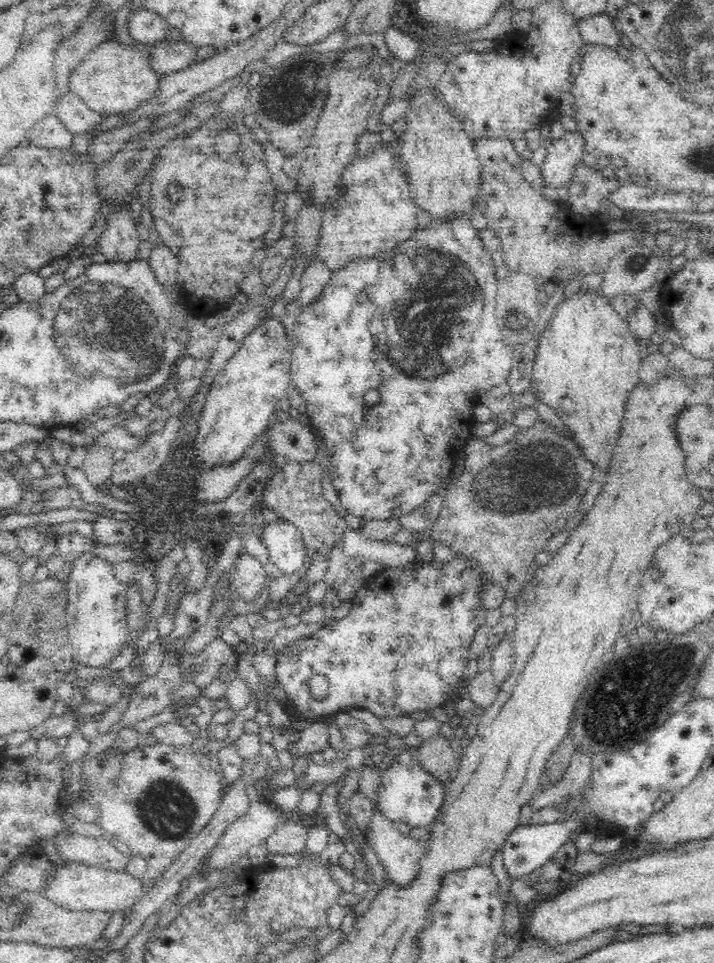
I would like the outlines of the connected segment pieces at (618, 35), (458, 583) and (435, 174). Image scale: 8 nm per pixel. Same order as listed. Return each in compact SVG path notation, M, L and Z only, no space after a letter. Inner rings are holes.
M605 12L575 20L580 30L580 37L585 44L598 44L616 49L623 40L622 32L613 23L613 18Z
M458 554L454 561L446 565L440 565L436 562L414 561L411 565L408 564L404 567L387 568L377 572L372 578L366 579L364 585L351 594L350 601L352 607L349 609L346 617L335 621L333 624L315 628L310 632L307 631L303 636L295 636L291 644L286 645L282 652L278 652L276 656L275 680L281 685L285 696L287 696L287 704L282 704L286 713L290 718L322 719L332 716L339 711L347 712L352 707L359 707L364 710L370 710L372 714L379 718L392 717L399 719L403 714L422 712L422 710L431 712L433 709L441 708L452 698L450 694L454 692L454 688L462 681L464 671L466 671L466 666L469 662L470 644L472 644L474 632L481 625L486 624L484 618L488 608L482 607L482 601L480 601L482 577L481 569L472 560ZM315 674L324 676L329 682L328 695L322 700L314 699L310 691L308 691L308 685L306 684L310 677Z
M420 89L409 97L406 130L399 135L400 158L409 180L413 201L434 219L450 215L471 216L474 202L479 201L482 168L475 153L474 141L462 123L446 107L438 89Z

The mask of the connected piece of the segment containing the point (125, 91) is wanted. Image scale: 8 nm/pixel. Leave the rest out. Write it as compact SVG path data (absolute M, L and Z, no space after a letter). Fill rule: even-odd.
M120 37L96 46L74 68L69 90L95 112L105 115L128 114L156 96L160 80L162 76L152 69L150 59L141 46Z

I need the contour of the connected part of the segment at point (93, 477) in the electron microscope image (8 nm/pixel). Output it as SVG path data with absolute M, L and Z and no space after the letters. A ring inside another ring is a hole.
M99 445L87 450L82 468L92 485L101 487L108 484L116 461L114 451Z

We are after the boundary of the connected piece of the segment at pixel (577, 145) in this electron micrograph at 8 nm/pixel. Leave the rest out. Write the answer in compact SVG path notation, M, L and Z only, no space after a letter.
M575 131L567 132L560 139L546 145L545 161L540 167L540 173L546 186L563 188L572 182L574 170L583 159L584 139Z

